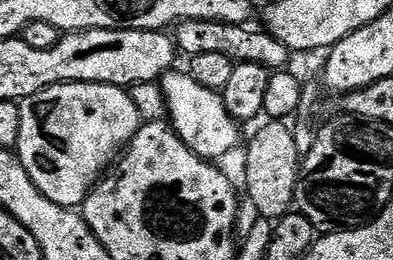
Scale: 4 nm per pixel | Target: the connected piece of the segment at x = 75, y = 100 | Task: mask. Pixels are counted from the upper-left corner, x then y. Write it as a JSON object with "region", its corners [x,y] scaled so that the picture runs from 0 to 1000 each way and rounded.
{"region":[[[148,323],[56,388],[48,419],[53,531],[43,596],[53,638],[64,638],[84,715],[94,715],[125,777],[145,777],[145,792],[183,808],[198,804],[221,769],[234,723],[275,658],[272,627],[282,612],[290,619],[321,573],[359,488],[354,427],[331,365],[285,323]]]}

